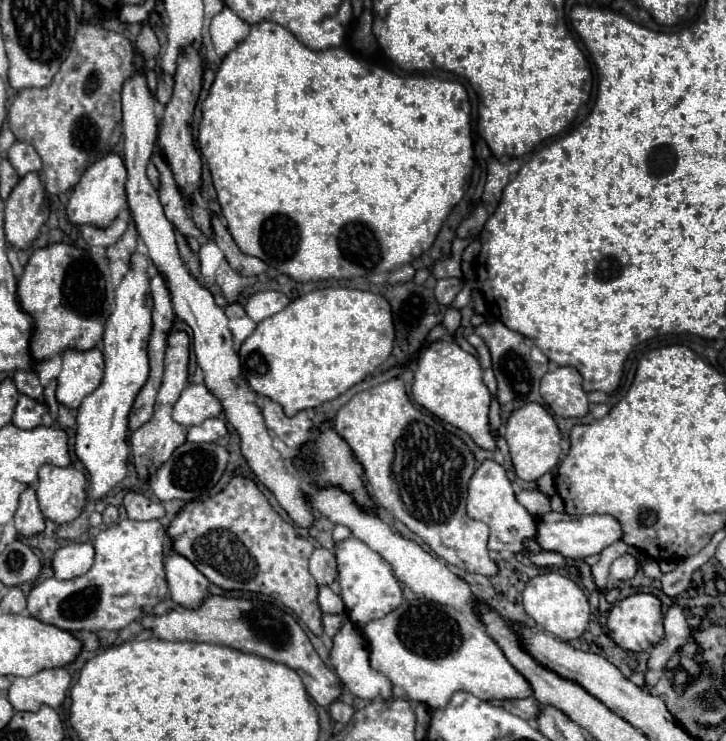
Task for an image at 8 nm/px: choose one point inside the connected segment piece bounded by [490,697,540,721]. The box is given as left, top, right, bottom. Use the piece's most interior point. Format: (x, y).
(527, 708)

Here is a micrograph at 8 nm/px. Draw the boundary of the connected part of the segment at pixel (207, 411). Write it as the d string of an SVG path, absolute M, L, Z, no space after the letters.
M190 383L184 387L180 399L176 401L172 417L176 423L192 427L204 423L210 417L218 417L220 413L222 413L222 403L218 401L218 397L212 391L208 391L206 385Z

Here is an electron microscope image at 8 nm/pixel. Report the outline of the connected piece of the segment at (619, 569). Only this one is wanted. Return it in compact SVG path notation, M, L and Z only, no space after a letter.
M622 555L610 565L610 579L616 579L616 581L632 579L636 571L638 571L638 561L632 555Z

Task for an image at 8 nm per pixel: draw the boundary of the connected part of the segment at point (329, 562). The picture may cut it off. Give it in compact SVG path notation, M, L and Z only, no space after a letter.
M324 547L314 549L314 553L310 557L310 573L318 585L330 585L338 575L334 553Z

